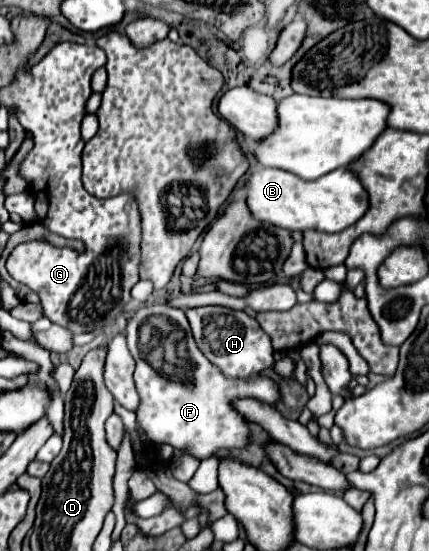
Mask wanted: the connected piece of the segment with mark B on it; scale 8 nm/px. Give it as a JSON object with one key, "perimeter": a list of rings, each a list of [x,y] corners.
{"perimeter":[[[257,169],[249,179],[247,205],[253,217],[289,231],[317,229],[325,233],[339,233],[357,223],[369,209],[369,195],[361,179],[351,169],[337,169],[315,181],[305,181],[283,169]]]}

